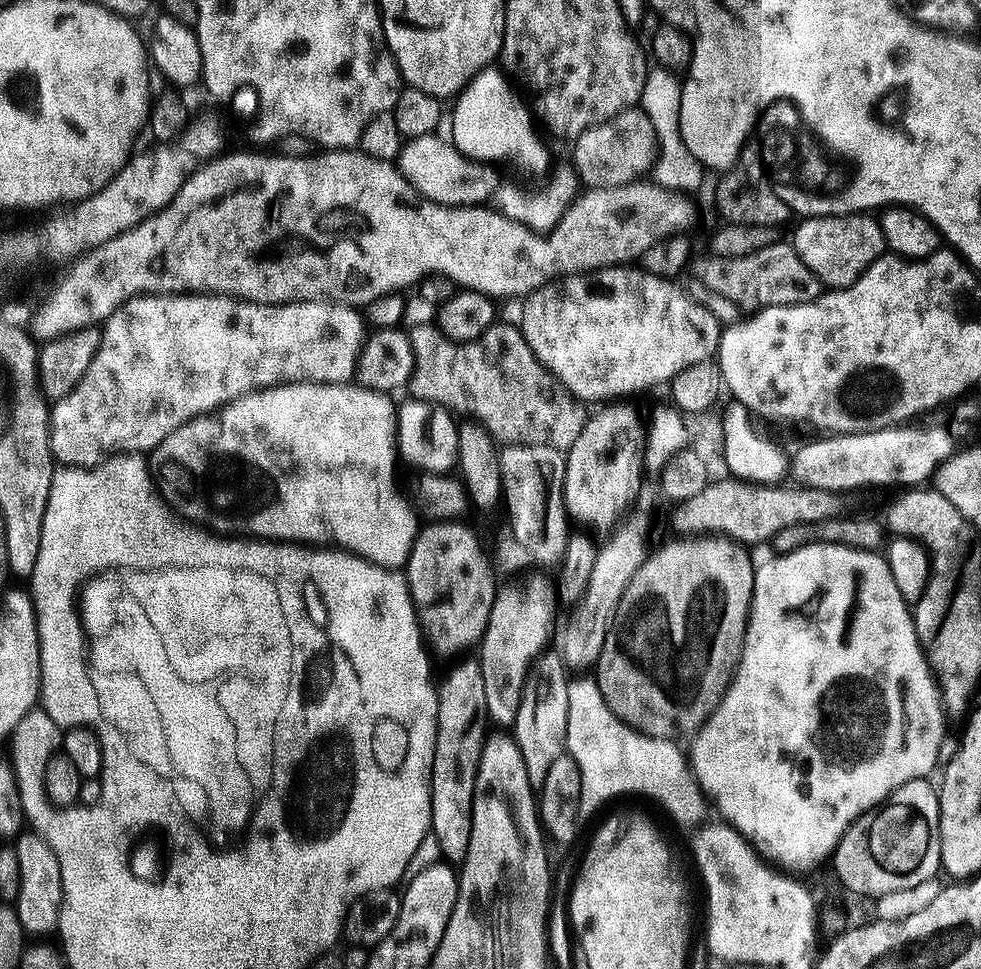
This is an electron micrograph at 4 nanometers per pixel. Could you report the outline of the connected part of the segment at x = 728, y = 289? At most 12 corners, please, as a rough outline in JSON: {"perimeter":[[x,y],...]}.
{"perimeter":[[788,242],[693,255],[686,291],[725,325],[822,295]]}

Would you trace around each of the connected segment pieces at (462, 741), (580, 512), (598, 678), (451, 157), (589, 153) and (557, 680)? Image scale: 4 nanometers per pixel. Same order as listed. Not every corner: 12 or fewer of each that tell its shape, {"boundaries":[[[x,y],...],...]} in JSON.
{"boundaries":[[[479,659],[438,690],[431,839],[470,850],[474,786],[490,723]],[[628,402],[585,419],[564,506],[611,529],[640,488],[646,424]],[[723,534],[649,551],[594,679],[635,732],[695,733],[756,568]],[[435,133],[401,145],[396,165],[423,199],[473,207],[502,182]],[[639,107],[575,137],[581,185],[639,181],[658,157]],[[533,663],[514,725],[526,778],[543,789],[568,742],[569,673]]]}

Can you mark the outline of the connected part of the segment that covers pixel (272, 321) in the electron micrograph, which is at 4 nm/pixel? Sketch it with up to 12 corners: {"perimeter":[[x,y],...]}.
{"perimeter":[[133,296],[50,408],[95,468],[258,388],[342,384],[355,307]]}

